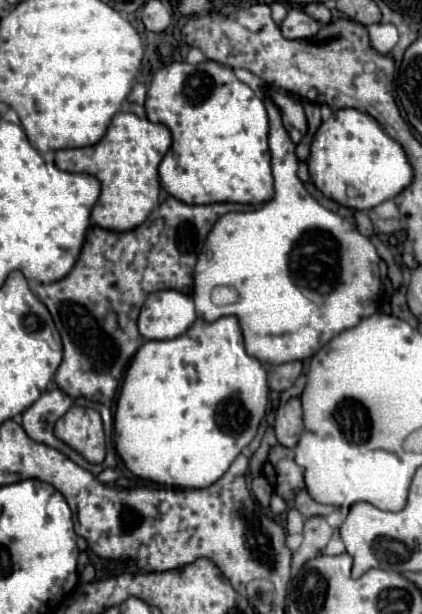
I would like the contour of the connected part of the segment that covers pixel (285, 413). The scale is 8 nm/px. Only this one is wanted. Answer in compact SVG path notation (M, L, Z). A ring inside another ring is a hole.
M291 398L285 406L277 410L275 416L275 436L281 446L293 448L299 442L303 432L303 416L301 416L301 402L299 398Z

